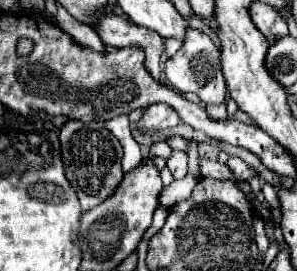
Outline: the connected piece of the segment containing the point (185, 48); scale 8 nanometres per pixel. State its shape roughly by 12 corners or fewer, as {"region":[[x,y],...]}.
{"region":[[188,27],[164,63],[170,85],[226,103],[220,47]]}

